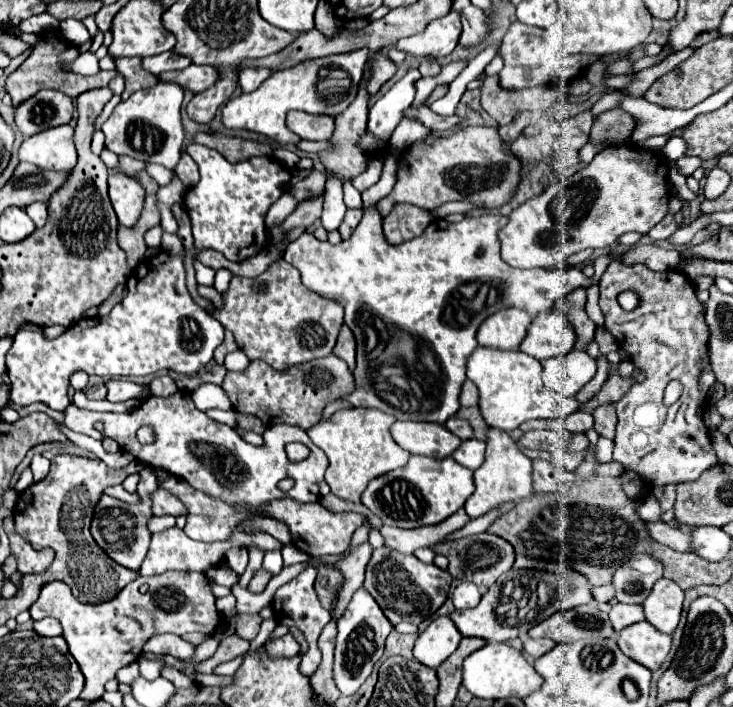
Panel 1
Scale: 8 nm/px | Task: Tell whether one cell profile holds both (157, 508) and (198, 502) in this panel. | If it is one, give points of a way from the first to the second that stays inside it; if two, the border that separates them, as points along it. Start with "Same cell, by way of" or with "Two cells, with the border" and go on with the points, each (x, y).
Two cells, with the border (159, 488), (165, 489), (166, 491), (169, 491), (172, 495), (175, 495), (185, 505), (185, 508), (187, 509), (186, 515)

